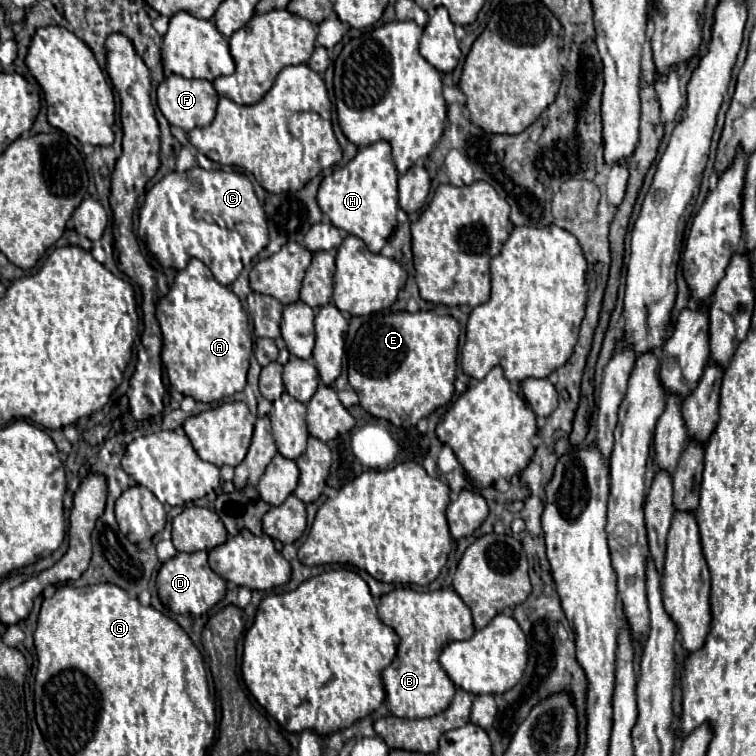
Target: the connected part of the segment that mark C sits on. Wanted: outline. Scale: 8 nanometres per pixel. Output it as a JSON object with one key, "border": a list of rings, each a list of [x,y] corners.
{"border":[[[198,165],[184,173],[172,171],[146,193],[146,201],[140,209],[140,233],[144,235],[148,249],[156,255],[162,267],[184,269],[188,265],[188,259],[196,257],[208,265],[208,269],[222,285],[232,285],[244,265],[252,263],[260,251],[268,245],[266,213],[254,195],[250,179],[238,171],[232,173],[222,169],[206,171]]]}

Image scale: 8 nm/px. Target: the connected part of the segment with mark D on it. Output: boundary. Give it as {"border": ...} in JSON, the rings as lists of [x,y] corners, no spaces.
{"border":[[[204,551],[176,553],[176,557],[162,563],[156,577],[156,585],[164,607],[168,607],[172,613],[182,613],[182,615],[188,615],[188,613],[202,615],[210,611],[226,593],[226,581],[210,569],[208,555]]]}

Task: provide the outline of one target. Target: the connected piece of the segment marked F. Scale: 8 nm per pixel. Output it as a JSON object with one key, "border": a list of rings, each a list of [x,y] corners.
{"border":[[[168,75],[160,85],[158,85],[158,107],[162,115],[168,119],[170,125],[180,127],[182,131],[192,131],[194,127],[206,127],[212,123],[216,105],[218,105],[218,93],[212,87],[210,81],[206,79],[186,79],[182,75]]]}

